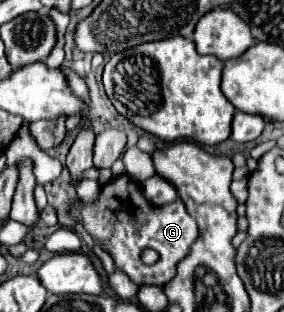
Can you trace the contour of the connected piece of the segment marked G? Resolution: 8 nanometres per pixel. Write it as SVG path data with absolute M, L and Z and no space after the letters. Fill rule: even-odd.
M123 174L113 178L109 184L101 186L97 202L93 206L73 208L71 214L81 220L87 232L101 242L101 246L113 256L115 266L123 270L135 284L167 284L177 274L177 264L189 254L195 238L199 236L197 222L187 214L181 200L167 206L153 206L143 198L139 182ZM143 250L155 250L159 260L155 264L145 264L141 260Z

